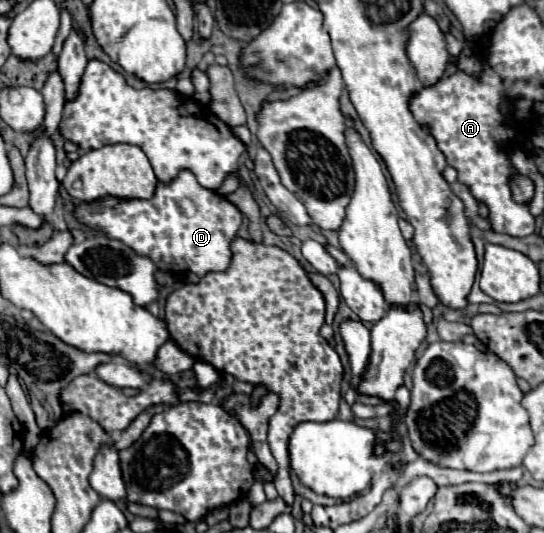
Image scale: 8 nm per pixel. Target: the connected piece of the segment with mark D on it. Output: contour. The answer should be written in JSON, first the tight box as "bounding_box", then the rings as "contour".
{"bounding_box":[72,169,242,277],"contour":[[[182,169],[170,183],[158,181],[156,193],[150,199],[118,199],[108,195],[78,203],[72,213],[82,225],[98,229],[108,239],[126,243],[138,255],[150,257],[157,269],[192,271],[198,277],[230,267],[230,245],[242,225],[240,209],[218,191],[202,187],[188,169]]]}

